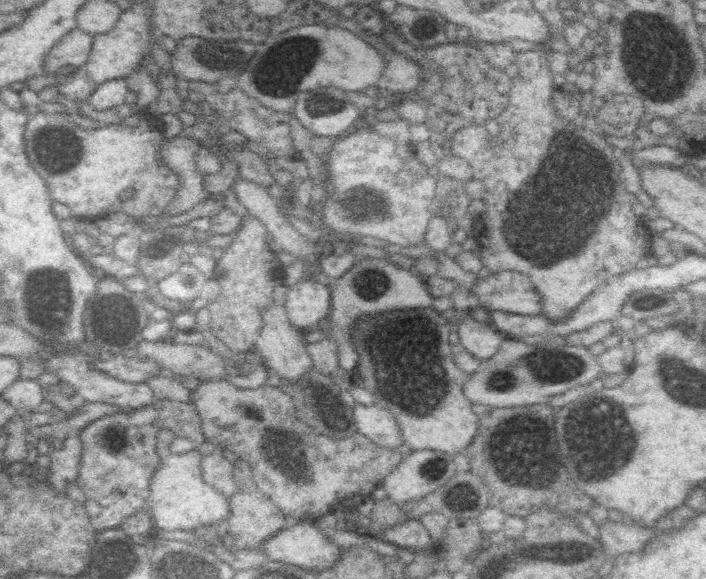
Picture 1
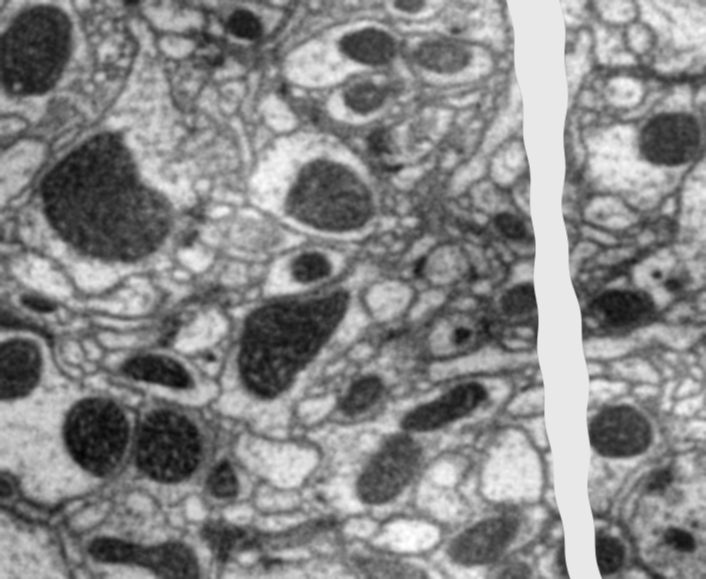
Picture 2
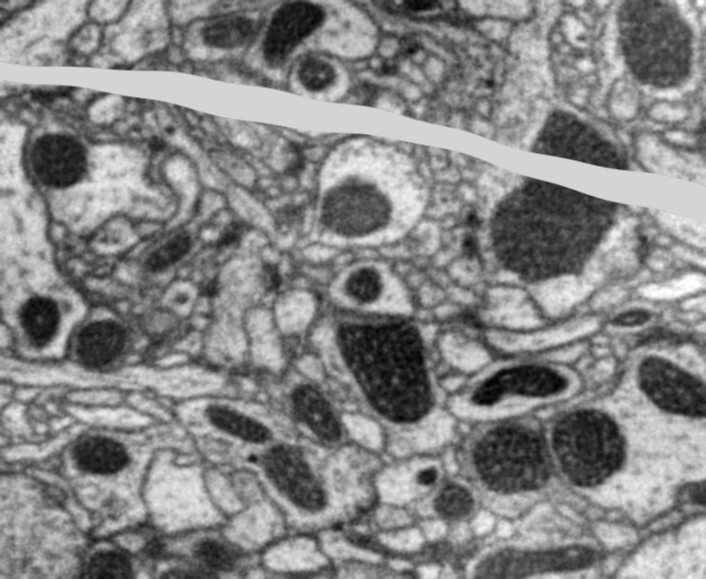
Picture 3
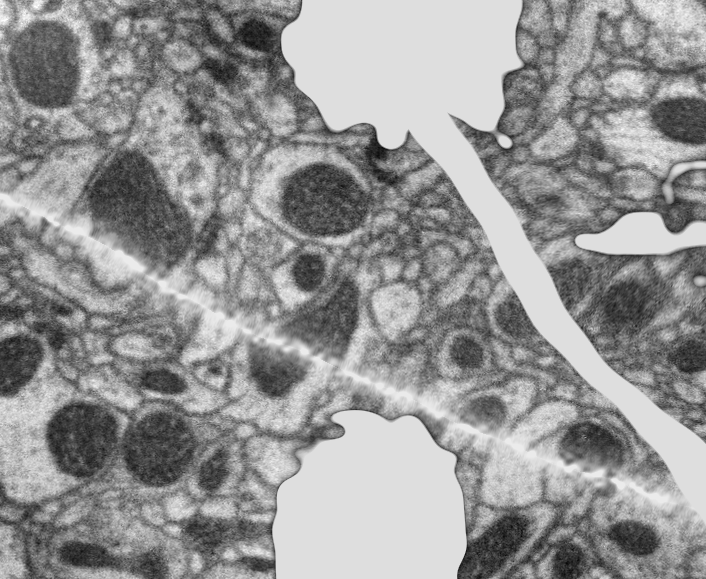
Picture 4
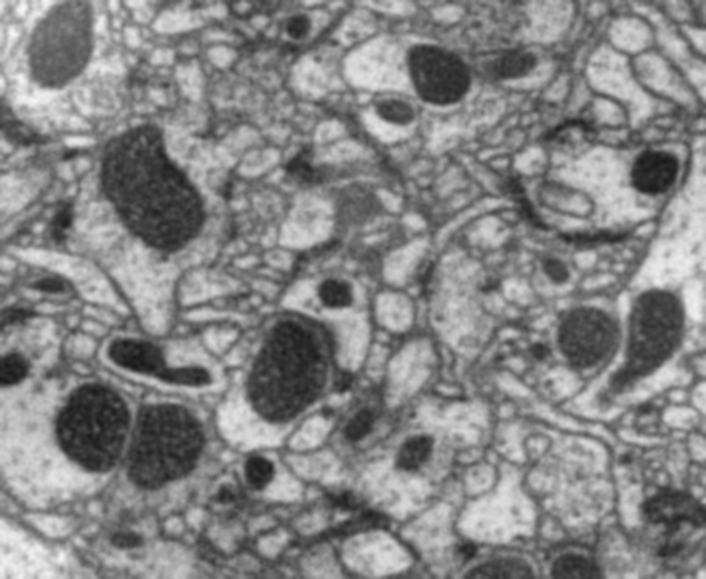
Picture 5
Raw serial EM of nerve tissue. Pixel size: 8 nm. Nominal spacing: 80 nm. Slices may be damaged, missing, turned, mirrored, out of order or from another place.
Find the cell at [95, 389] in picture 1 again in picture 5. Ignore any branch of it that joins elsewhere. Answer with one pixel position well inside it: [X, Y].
[670, 306]

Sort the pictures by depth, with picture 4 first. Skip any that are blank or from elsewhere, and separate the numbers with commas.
4, 2, 3, 1, 5

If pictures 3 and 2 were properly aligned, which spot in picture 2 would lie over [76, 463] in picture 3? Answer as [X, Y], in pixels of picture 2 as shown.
[638, 442]

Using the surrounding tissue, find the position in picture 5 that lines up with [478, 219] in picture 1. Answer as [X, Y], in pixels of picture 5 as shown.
[232, 212]

